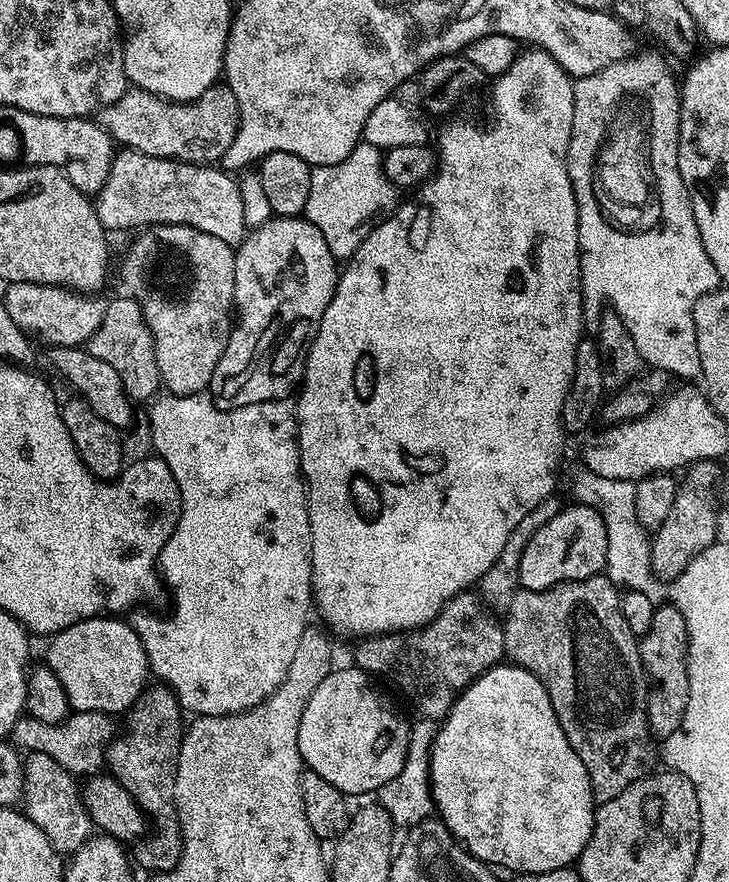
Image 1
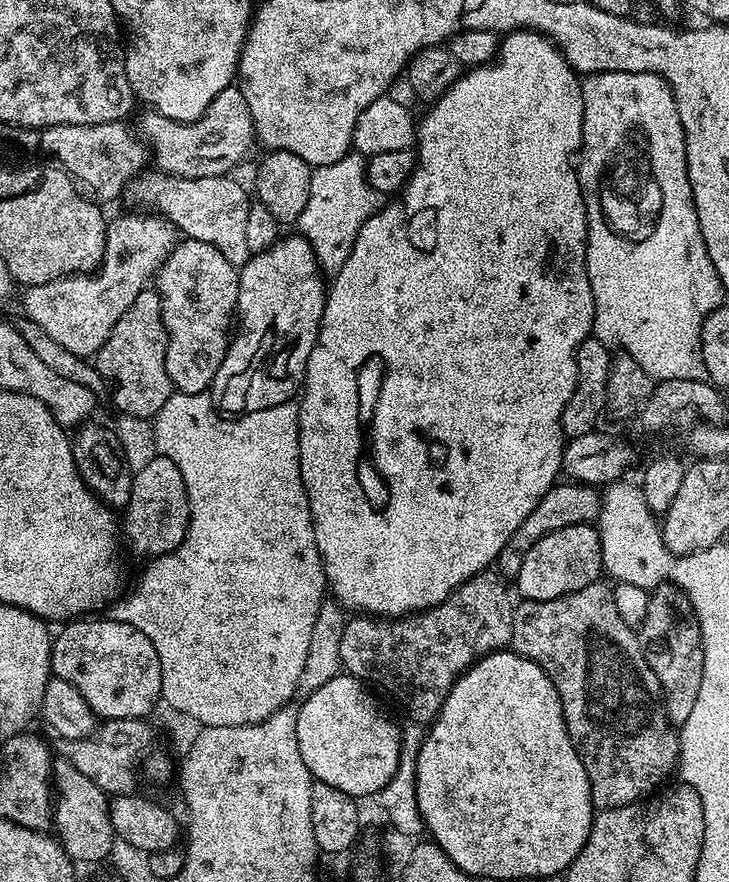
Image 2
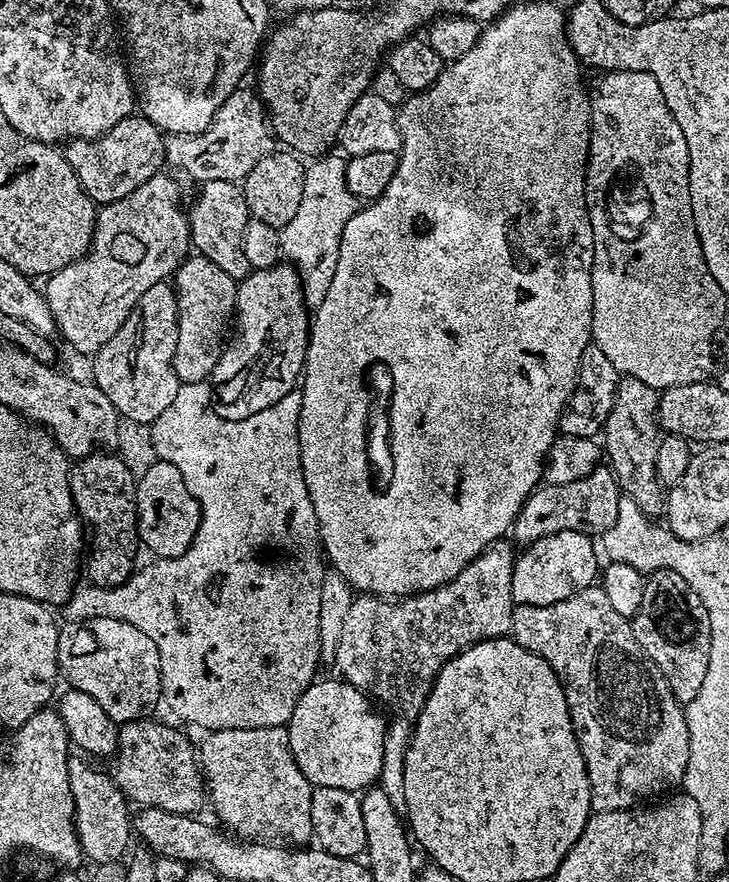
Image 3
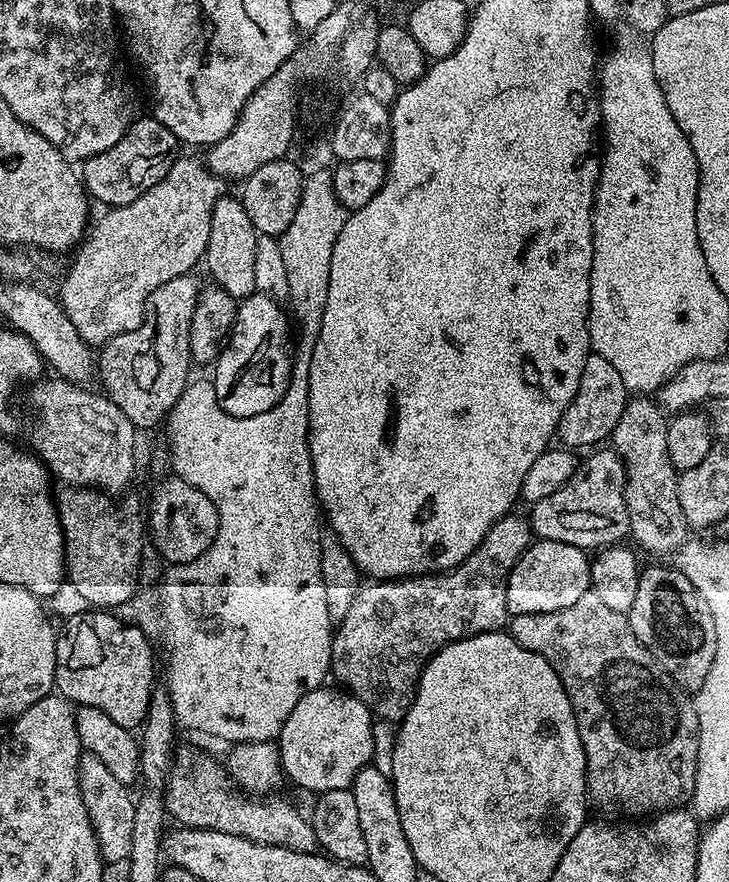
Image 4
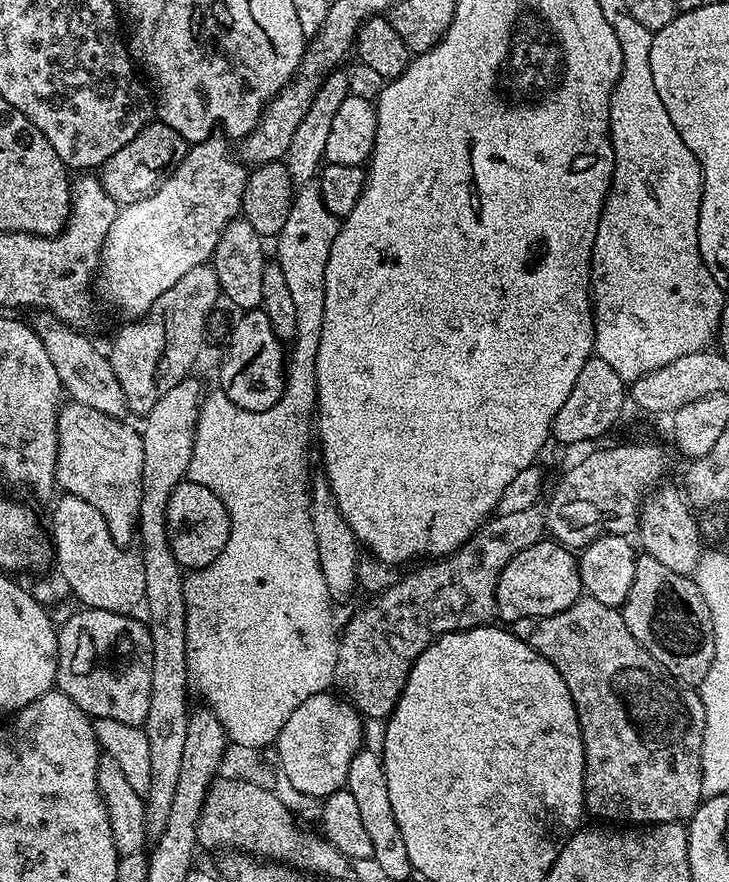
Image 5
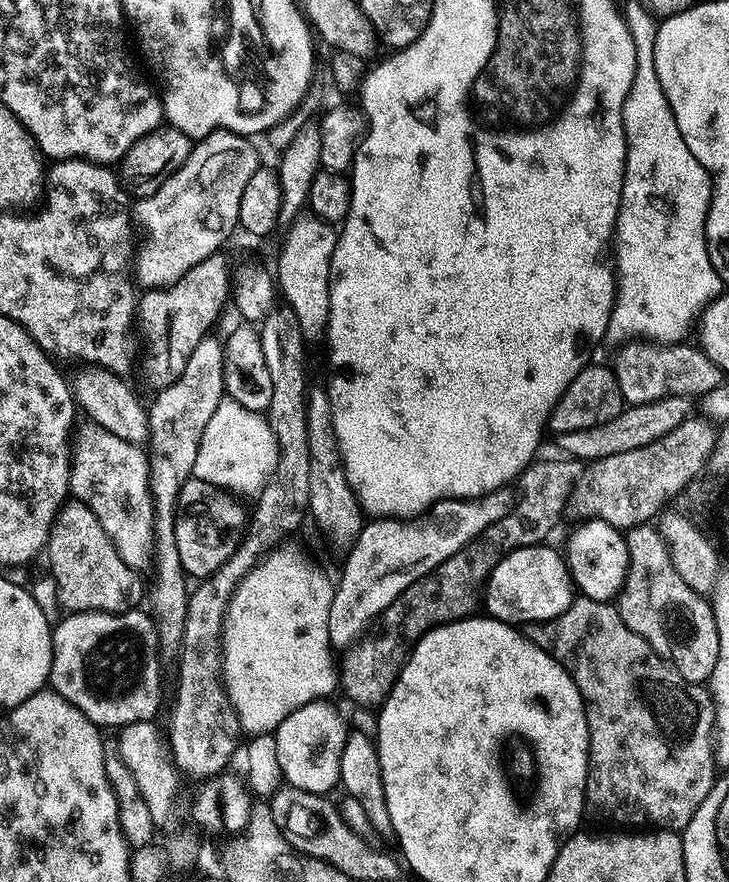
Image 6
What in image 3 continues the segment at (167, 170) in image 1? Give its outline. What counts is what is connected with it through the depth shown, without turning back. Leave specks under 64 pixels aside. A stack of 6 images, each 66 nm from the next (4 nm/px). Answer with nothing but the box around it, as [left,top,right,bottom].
[188,180,250,281]

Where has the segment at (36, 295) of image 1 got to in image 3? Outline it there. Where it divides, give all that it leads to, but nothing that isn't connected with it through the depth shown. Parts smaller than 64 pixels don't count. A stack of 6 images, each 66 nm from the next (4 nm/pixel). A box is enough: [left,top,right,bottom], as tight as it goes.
[42,174,192,354]

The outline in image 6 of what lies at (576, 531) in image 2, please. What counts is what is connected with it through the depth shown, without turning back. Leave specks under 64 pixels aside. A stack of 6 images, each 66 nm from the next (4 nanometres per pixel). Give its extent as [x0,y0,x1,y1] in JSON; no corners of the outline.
[484,543,574,626]

